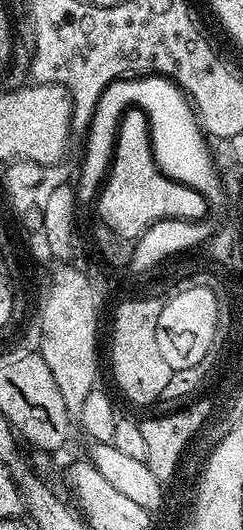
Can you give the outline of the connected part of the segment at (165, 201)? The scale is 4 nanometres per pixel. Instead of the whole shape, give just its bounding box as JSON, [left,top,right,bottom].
[95,107,206,239]

